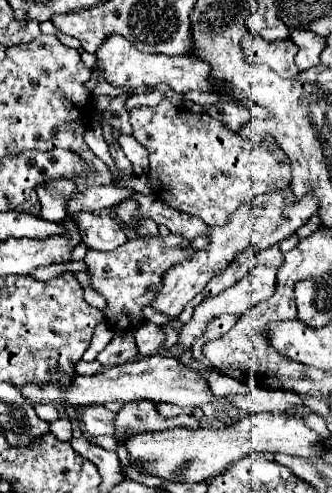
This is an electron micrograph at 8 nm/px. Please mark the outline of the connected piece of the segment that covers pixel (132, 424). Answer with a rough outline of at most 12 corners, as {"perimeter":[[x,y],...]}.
{"perimeter":[[151,401],[123,405],[115,437],[125,443],[135,433],[173,427],[197,429],[192,415],[163,419]]}

